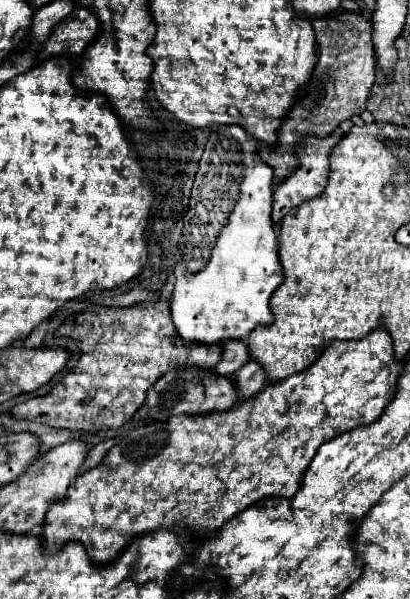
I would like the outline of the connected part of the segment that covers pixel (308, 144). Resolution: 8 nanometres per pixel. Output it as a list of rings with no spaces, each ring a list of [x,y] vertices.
[[[335,129],[329,137],[317,139],[317,137],[305,137],[301,141],[301,145],[297,147],[297,159],[299,159],[299,167],[289,175],[289,179],[285,179],[283,183],[279,183],[279,187],[273,193],[273,211],[271,211],[271,219],[273,223],[279,223],[283,219],[283,215],[287,215],[293,207],[297,207],[303,201],[313,199],[315,195],[323,193],[327,179],[329,179],[329,155],[333,151],[333,147],[341,141],[341,131]]]

